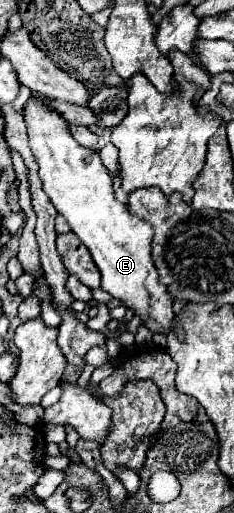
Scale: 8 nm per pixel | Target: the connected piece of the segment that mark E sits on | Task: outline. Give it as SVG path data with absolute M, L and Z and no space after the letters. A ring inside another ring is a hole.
M29 99L25 109L23 109L25 121L27 121L27 131L29 131L29 145L33 155L37 157L39 163L39 177L43 181L43 191L49 195L51 203L55 205L57 213L63 215L71 227L71 231L83 241L83 245L89 249L95 265L101 271L101 289L107 291L111 297L117 297L121 301L121 305L127 307L127 303L135 303L135 313L141 317L141 323L153 331L153 333L169 333L173 327L173 297L169 295L167 287L161 285L157 279L157 271L155 265L151 261L151 239L153 239L153 231L151 225L137 217L131 215L129 207L123 205L121 201L115 199L113 195L113 181L107 173L107 169L101 163L101 157L87 149L81 147L73 135L69 135L69 129L65 121L59 119L57 113L49 111L41 101L37 99Z

